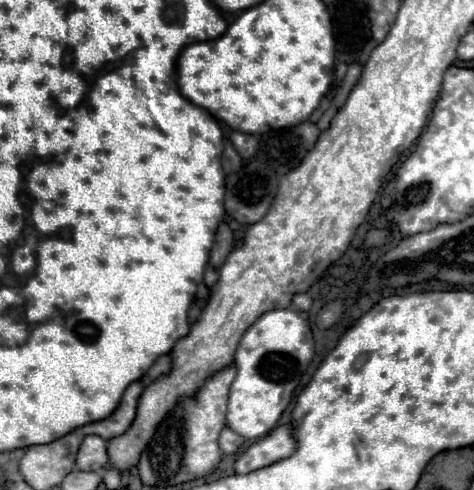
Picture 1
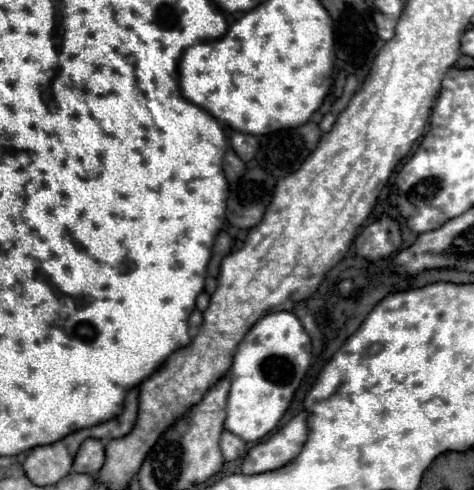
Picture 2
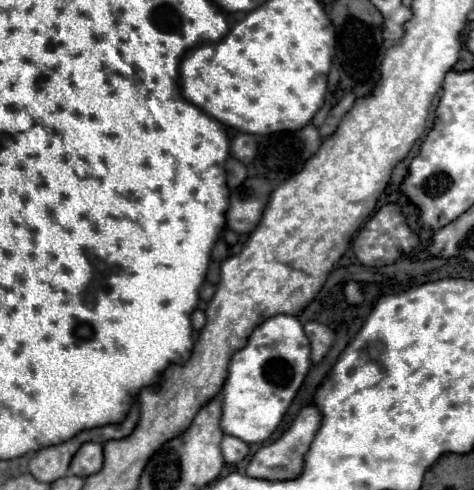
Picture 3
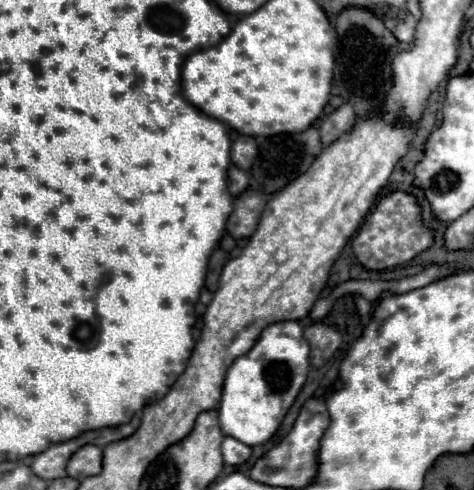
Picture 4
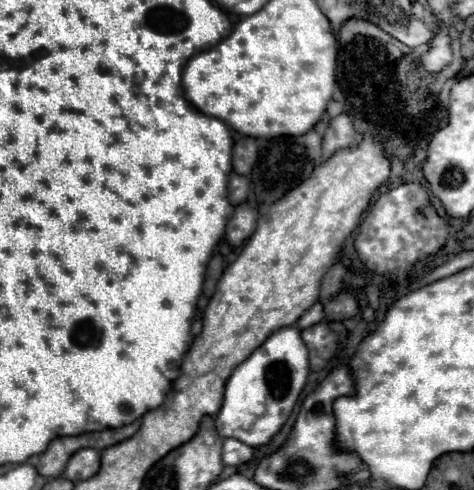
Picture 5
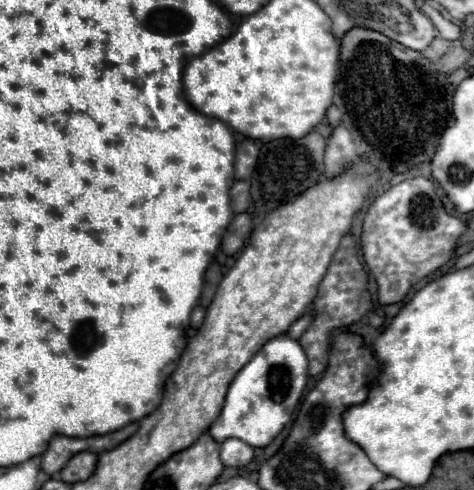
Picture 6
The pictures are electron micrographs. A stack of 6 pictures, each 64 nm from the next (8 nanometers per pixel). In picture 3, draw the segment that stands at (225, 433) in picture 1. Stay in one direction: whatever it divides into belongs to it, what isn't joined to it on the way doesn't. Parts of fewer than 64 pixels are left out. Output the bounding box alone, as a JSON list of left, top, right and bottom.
[220,436,248,464]

